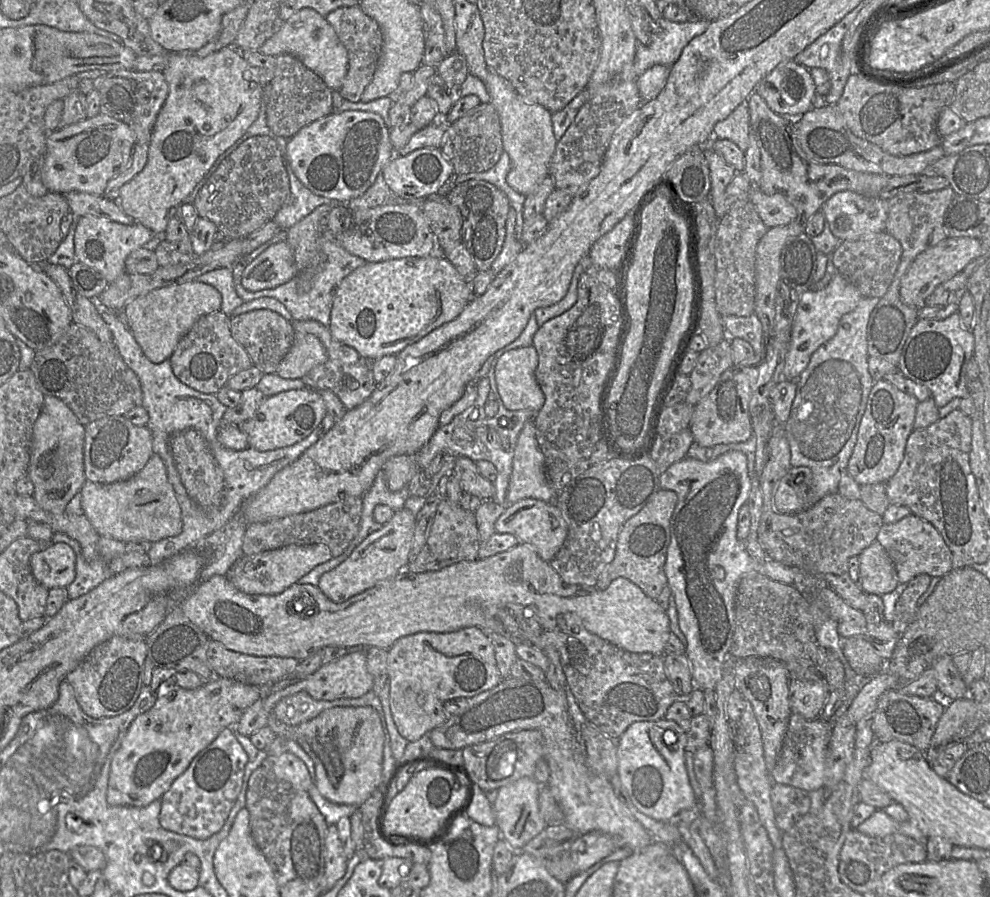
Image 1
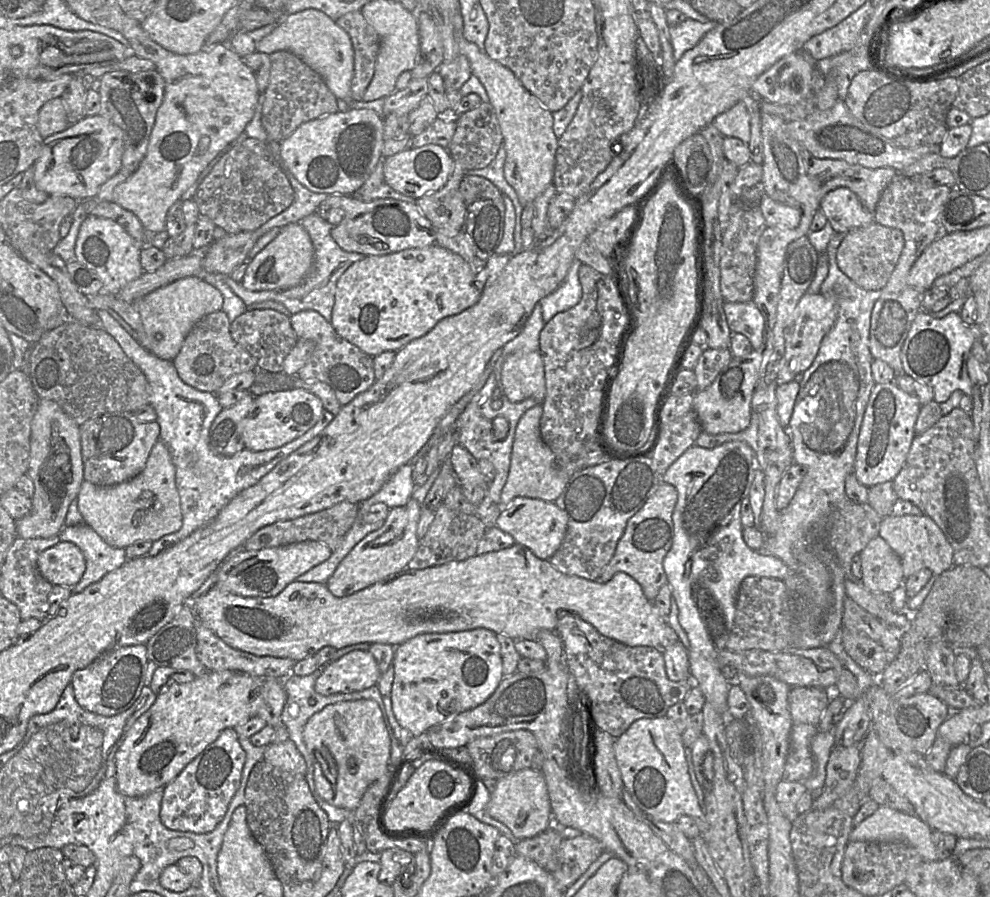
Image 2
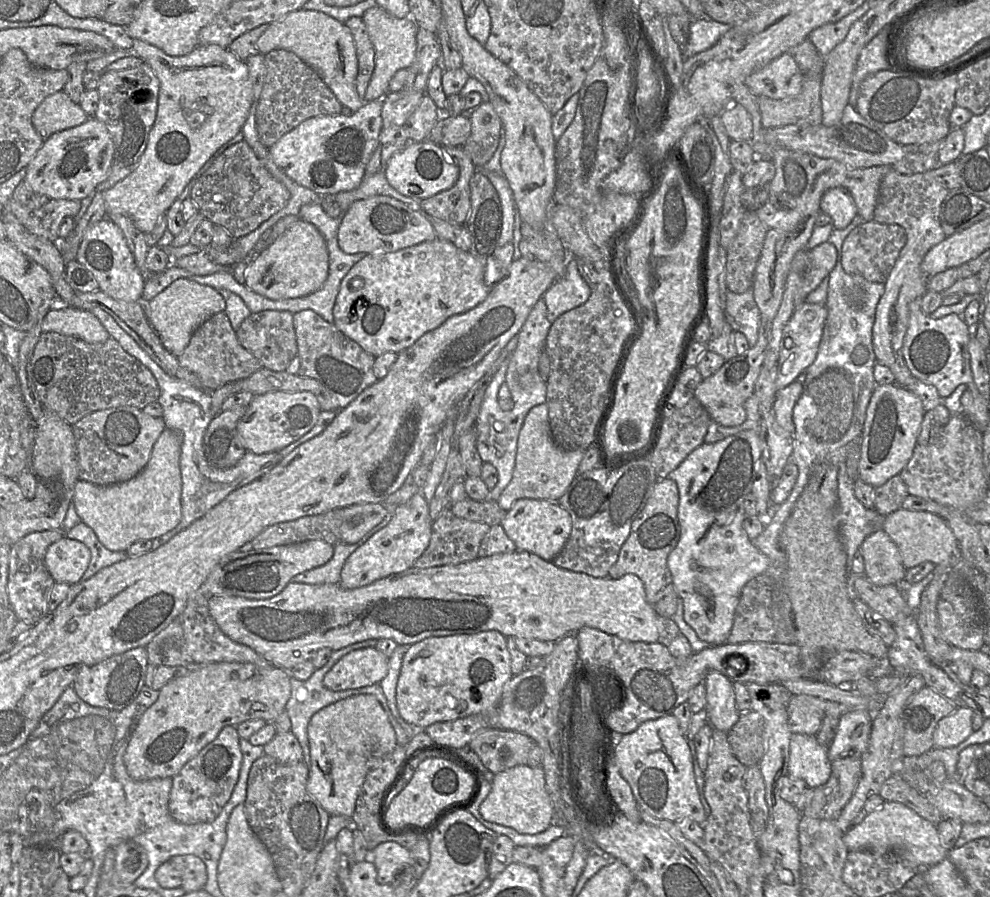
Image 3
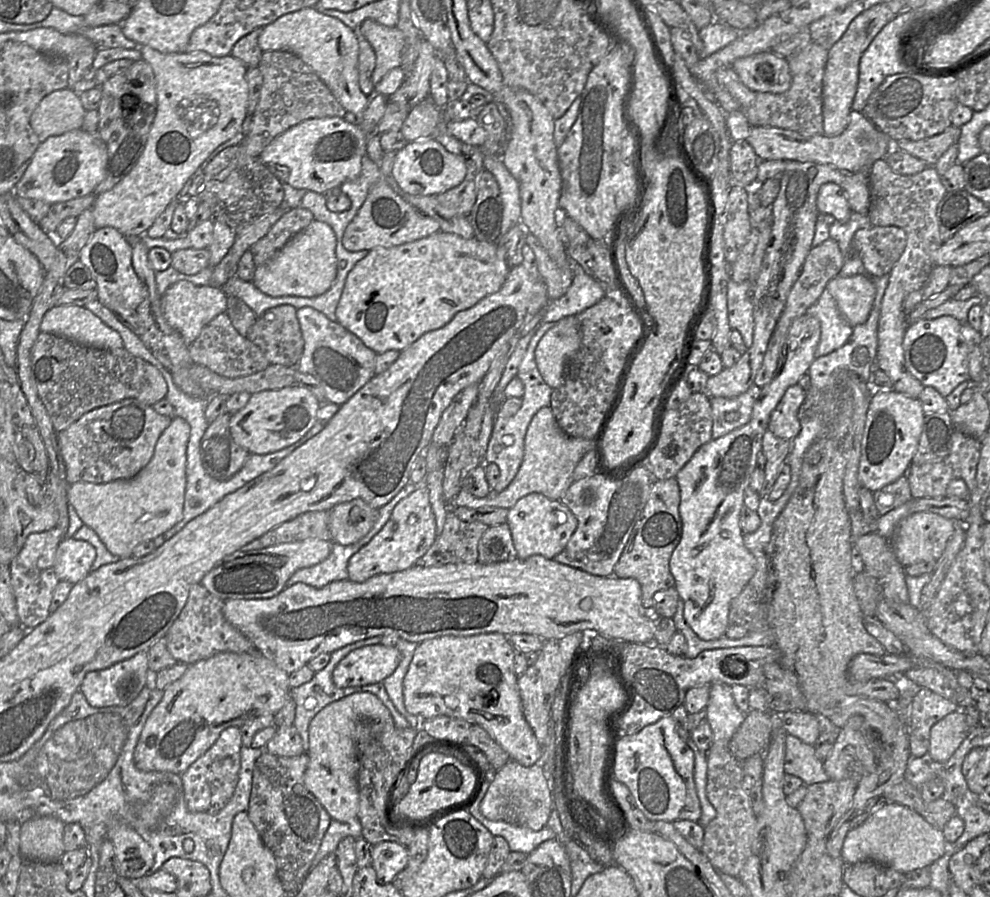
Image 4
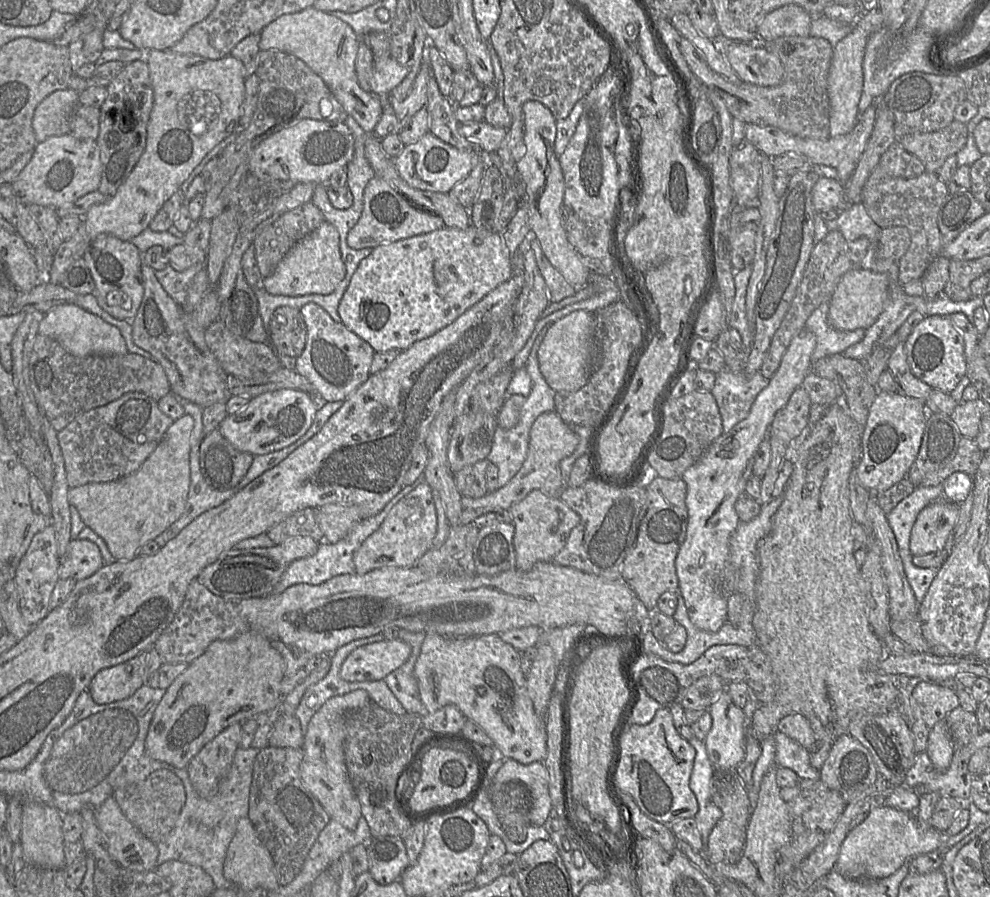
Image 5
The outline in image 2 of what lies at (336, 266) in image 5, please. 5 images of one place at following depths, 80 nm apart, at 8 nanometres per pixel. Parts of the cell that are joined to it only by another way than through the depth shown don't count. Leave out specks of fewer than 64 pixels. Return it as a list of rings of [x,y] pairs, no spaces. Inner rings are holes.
[[[291,223],[247,265],[241,282],[250,291],[285,290],[303,282],[311,270],[314,247],[306,229],[300,223]]]

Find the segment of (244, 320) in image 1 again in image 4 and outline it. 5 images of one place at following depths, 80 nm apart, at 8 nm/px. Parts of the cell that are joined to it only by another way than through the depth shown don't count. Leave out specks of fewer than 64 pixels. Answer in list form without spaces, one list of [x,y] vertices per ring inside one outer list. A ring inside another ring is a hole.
[[[291,305],[273,307],[248,330],[246,338],[261,349],[270,364],[289,367],[300,360],[304,340],[296,312]]]

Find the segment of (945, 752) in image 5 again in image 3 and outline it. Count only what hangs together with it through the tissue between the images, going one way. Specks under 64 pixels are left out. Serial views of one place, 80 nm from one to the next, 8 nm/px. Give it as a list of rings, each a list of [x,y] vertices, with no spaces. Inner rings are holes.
[[[959,707],[942,718],[933,732],[933,748],[953,748],[965,741],[973,732],[973,715],[972,709]]]

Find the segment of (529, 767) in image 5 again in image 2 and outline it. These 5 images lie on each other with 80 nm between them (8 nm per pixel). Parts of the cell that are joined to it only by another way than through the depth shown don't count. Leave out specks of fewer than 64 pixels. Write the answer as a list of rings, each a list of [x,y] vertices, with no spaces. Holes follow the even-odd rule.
[[[527,768],[497,780],[495,790],[490,793],[486,812],[493,819],[507,826],[519,840],[532,838],[544,832],[549,827],[550,813],[554,818],[555,815],[551,810],[543,772]]]

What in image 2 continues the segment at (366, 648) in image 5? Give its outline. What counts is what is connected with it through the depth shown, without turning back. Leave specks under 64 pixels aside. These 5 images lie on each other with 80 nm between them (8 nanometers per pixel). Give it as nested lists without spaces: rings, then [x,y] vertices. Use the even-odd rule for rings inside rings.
[[[354,650],[335,661],[329,661],[314,688],[323,696],[362,691],[377,685],[381,675],[369,651]]]

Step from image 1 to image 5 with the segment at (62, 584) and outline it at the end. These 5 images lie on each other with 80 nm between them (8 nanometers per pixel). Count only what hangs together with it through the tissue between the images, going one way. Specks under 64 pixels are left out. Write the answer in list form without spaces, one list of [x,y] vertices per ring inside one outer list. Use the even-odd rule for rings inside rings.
[[[71,539],[59,562],[59,577],[74,580],[85,579],[104,565],[99,547],[88,539]]]

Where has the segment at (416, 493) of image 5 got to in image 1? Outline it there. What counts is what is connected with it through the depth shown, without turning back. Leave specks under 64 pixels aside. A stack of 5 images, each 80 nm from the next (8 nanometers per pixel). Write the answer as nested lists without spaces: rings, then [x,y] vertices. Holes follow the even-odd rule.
[[[407,508],[394,512],[381,529],[369,534],[351,554],[334,569],[321,575],[318,588],[335,603],[342,603],[381,581],[392,578],[406,569],[415,529],[415,515]]]

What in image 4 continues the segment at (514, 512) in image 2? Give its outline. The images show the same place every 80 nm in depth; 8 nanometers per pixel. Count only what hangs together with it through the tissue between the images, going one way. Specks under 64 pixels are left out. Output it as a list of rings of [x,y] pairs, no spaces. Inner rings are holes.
[[[531,493],[520,498],[508,509],[506,523],[519,559],[532,555],[553,559],[564,550],[578,524],[577,518],[560,500],[551,500],[540,493]]]

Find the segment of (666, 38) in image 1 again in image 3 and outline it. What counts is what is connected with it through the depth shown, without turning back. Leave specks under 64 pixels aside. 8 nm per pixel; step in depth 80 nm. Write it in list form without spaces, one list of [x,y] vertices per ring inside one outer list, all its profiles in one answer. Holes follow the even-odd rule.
[[[692,17],[687,43],[680,47],[683,61],[712,47],[731,27],[712,19],[693,19]]]

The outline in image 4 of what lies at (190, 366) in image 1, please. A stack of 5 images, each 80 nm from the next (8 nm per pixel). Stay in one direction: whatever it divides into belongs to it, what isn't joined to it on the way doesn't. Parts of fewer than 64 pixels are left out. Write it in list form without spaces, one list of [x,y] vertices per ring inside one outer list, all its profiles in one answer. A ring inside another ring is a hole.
[[[226,311],[205,325],[199,336],[188,348],[190,357],[195,364],[203,365],[226,378],[249,376],[270,365],[261,349],[235,329]]]

